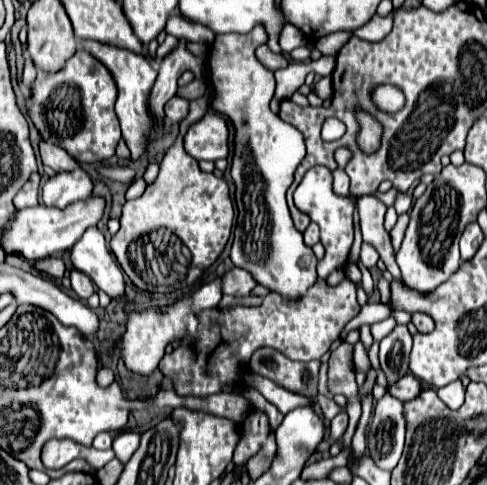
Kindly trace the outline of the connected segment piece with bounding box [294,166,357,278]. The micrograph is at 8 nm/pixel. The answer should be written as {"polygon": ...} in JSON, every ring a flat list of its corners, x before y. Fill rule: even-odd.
{"polygon":[[316,166,308,170,294,190,294,204,300,212,308,214,312,222,320,226,320,238,324,240,324,258,318,262,318,276,326,278,332,270,342,268,348,262,350,246,354,241,353,216,356,209,357,199,355,197,336,196,332,192,332,174,324,166]]}

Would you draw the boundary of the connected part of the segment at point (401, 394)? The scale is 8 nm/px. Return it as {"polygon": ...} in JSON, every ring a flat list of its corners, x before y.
{"polygon":[[406,374,400,382,396,382,396,386,392,386,392,394,396,394,396,398,408,402,408,400,414,400,420,396,420,392,424,390,424,386,420,384,420,380,412,374]]}

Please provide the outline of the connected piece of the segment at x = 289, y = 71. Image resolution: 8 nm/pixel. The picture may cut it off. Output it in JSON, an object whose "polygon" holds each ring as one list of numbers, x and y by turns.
{"polygon":[[290,62,286,68,276,70,276,86,280,92,276,92,278,100,290,100,290,96,304,84,306,74,312,70,310,62]]}

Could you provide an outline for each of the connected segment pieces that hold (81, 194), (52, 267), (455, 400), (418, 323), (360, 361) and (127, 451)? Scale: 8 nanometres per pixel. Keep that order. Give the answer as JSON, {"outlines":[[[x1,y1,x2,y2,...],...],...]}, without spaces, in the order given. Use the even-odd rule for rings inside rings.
{"outlines":[[[76,168,72,172,58,172,42,186,42,202,46,206,66,208,72,202,88,198,92,194,92,188,94,184,82,168]],[[50,256,50,258,36,260,36,262,34,262,34,268,36,268,38,272,44,272,44,274,52,276,52,278,62,278,62,276,64,276,64,262,62,262,62,258]],[[460,380,450,382,450,384,444,386,444,388,438,388,440,400,442,400,450,410,458,410,458,408,460,408,460,404,464,402,464,392,466,392,466,388,462,386]],[[416,312,412,314,412,324,418,328,418,332,422,334,428,334,434,330,434,320,428,316,428,314,422,314,422,312]],[[358,340,356,344,354,344,354,364,360,368,360,370,368,370,368,356,366,356,366,348,364,348,364,344]],[[120,432,116,438,114,438,114,452,116,452,116,458,126,464,128,458,136,452,136,446,140,444,140,434,136,432]]]}

